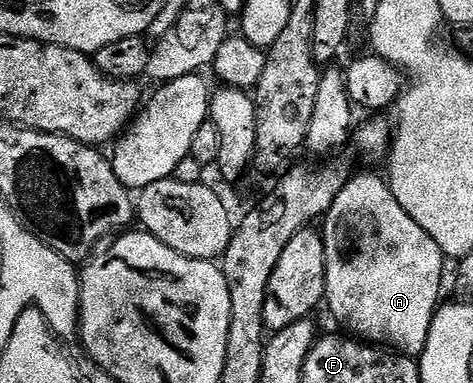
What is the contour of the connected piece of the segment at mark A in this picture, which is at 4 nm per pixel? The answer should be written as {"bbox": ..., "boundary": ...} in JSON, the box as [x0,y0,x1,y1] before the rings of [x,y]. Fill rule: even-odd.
{"bbox":[324,175,447,357],"boundary":[[[358,175],[347,183],[324,216],[326,241],[325,306],[347,327],[351,336],[389,349],[399,355],[420,357],[428,345],[428,333],[434,313],[440,306],[442,270],[447,260],[440,245],[404,213],[392,193],[389,182],[378,175]]]}

